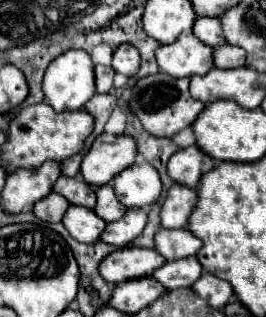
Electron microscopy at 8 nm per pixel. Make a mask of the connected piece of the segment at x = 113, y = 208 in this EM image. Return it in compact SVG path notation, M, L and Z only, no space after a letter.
M111 184L97 188L97 206L95 206L97 216L101 216L105 222L113 222L119 220L125 214L125 210L127 208L117 200Z

